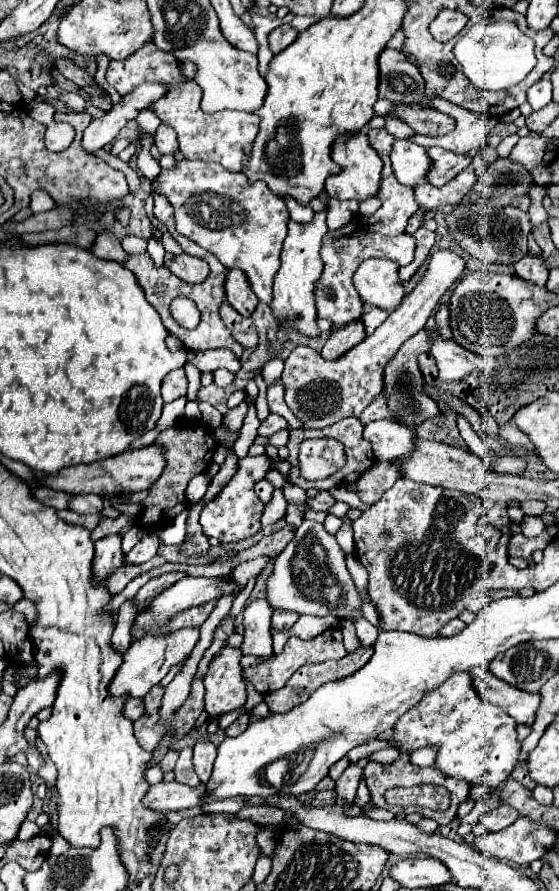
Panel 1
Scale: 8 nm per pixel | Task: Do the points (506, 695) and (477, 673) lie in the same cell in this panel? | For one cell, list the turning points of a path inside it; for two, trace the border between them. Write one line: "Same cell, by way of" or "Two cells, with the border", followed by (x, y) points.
Same cell, by way of (502, 689)

